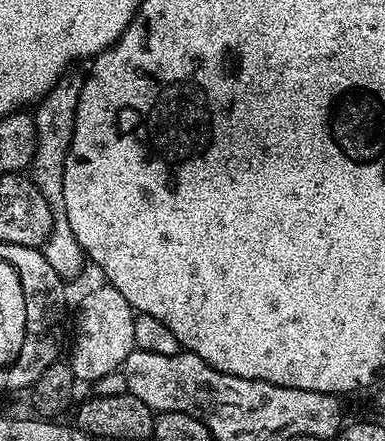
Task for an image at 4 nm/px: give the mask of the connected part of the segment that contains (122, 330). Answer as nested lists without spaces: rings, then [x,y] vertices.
[[[109,284],[92,289],[86,293],[76,312],[72,346],[68,363],[77,381],[92,382],[110,375],[114,370],[119,371],[129,355],[135,351],[134,320],[135,311],[126,302],[122,294]]]

